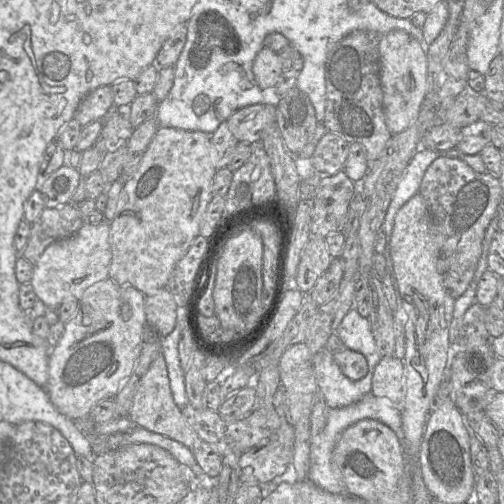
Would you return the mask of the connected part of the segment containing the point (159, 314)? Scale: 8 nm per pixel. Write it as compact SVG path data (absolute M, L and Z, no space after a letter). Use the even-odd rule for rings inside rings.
M165 287L155 294L145 296L146 323L150 325L160 337L170 334L177 320L178 306Z

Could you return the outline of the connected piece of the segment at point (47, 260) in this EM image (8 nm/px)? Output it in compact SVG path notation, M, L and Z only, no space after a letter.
M105 219L98 224L85 222L74 235L58 240L44 250L33 267L29 283L46 306L59 306L66 298L80 299L88 287L109 276L110 222Z

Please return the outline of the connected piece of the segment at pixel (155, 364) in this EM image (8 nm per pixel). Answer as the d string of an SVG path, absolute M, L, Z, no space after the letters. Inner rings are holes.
M162 353L151 363L136 387L128 417L137 426L148 431L164 435L189 449L202 441L196 432L186 423L181 410L176 406L170 389L167 367Z

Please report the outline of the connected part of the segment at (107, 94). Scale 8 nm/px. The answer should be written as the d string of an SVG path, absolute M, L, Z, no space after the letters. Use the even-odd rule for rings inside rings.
M100 86L87 94L80 102L74 119L82 126L101 120L113 104L113 92L110 86Z

